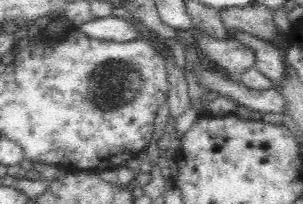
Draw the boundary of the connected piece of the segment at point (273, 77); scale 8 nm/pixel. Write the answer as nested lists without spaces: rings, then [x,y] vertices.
[[[233,30],[233,38],[255,52],[254,67],[274,83],[273,87],[279,87],[286,75],[281,51],[271,42],[244,31]]]

